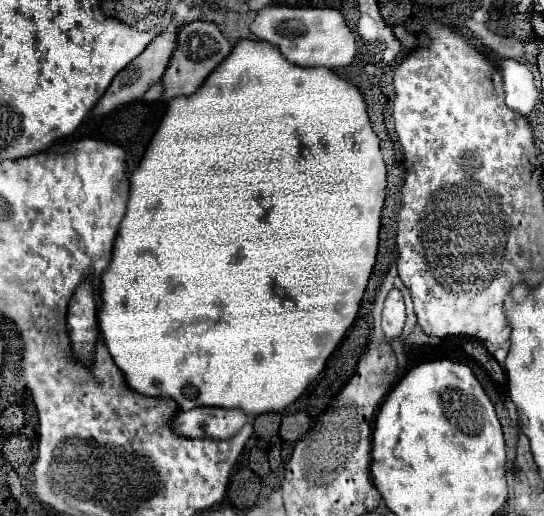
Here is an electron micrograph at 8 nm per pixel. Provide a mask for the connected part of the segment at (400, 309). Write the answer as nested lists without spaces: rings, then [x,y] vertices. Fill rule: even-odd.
[[[392,289],[384,301],[382,311],[382,329],[388,339],[398,339],[404,331],[406,311],[404,311],[404,299],[398,289]]]

